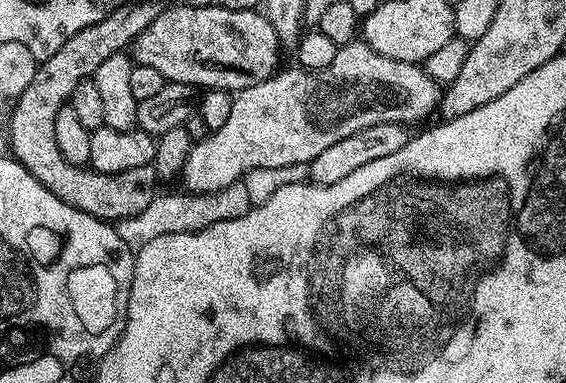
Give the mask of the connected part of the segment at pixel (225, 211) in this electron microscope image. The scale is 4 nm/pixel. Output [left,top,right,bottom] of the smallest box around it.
[116,180,252,247]

